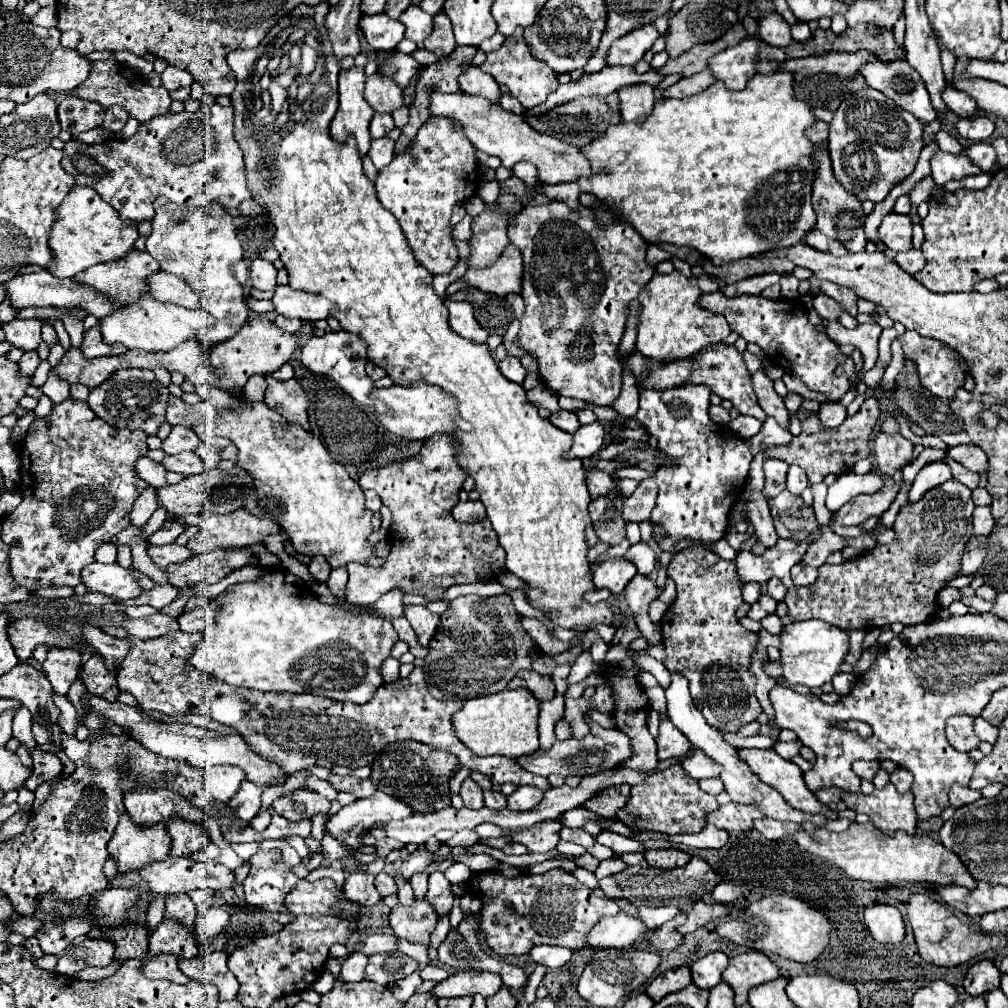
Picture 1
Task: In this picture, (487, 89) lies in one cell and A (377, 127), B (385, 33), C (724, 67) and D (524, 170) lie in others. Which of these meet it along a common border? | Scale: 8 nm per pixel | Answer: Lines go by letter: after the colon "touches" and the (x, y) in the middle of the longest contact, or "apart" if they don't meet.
A: apart
B: apart
C: apart
D: apart

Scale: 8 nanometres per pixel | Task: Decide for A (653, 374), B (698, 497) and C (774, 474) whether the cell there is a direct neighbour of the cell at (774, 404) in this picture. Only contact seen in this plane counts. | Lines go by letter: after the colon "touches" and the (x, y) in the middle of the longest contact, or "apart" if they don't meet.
A: touches (756, 396)
B: touches (777, 421)
C: apart

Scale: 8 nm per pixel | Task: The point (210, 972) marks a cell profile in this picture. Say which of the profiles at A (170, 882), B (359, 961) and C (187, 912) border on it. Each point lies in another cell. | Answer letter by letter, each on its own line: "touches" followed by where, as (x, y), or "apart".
A: apart
B: apart
C: apart

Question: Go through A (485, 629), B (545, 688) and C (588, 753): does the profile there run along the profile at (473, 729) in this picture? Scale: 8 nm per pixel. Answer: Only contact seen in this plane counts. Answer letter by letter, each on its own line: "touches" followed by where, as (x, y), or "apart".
A: touches (485, 694)
B: touches (525, 688)
C: touches (528, 754)

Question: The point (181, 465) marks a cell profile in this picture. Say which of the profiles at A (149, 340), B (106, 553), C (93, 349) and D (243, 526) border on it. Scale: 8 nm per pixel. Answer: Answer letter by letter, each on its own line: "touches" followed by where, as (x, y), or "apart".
A: apart
B: apart
C: apart
D: apart

